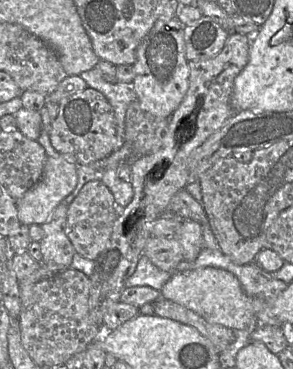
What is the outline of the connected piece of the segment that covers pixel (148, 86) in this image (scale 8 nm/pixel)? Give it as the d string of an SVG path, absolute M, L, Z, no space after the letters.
M177 16L157 20L136 51L132 82L141 108L157 117L170 118L189 87L189 65L185 57L184 25Z

